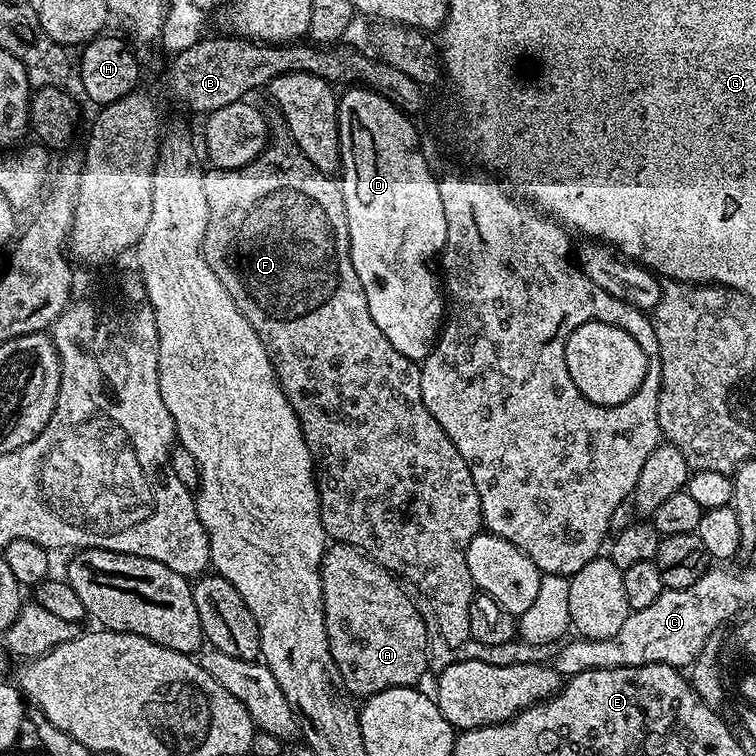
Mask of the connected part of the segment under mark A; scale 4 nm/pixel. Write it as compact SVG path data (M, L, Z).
M339 542L333 543L324 553L320 563L320 581L324 595L324 629L330 654L349 693L353 697L367 698L387 688L419 685L420 675L428 668L428 628L415 602L408 597L409 589L366 553Z

